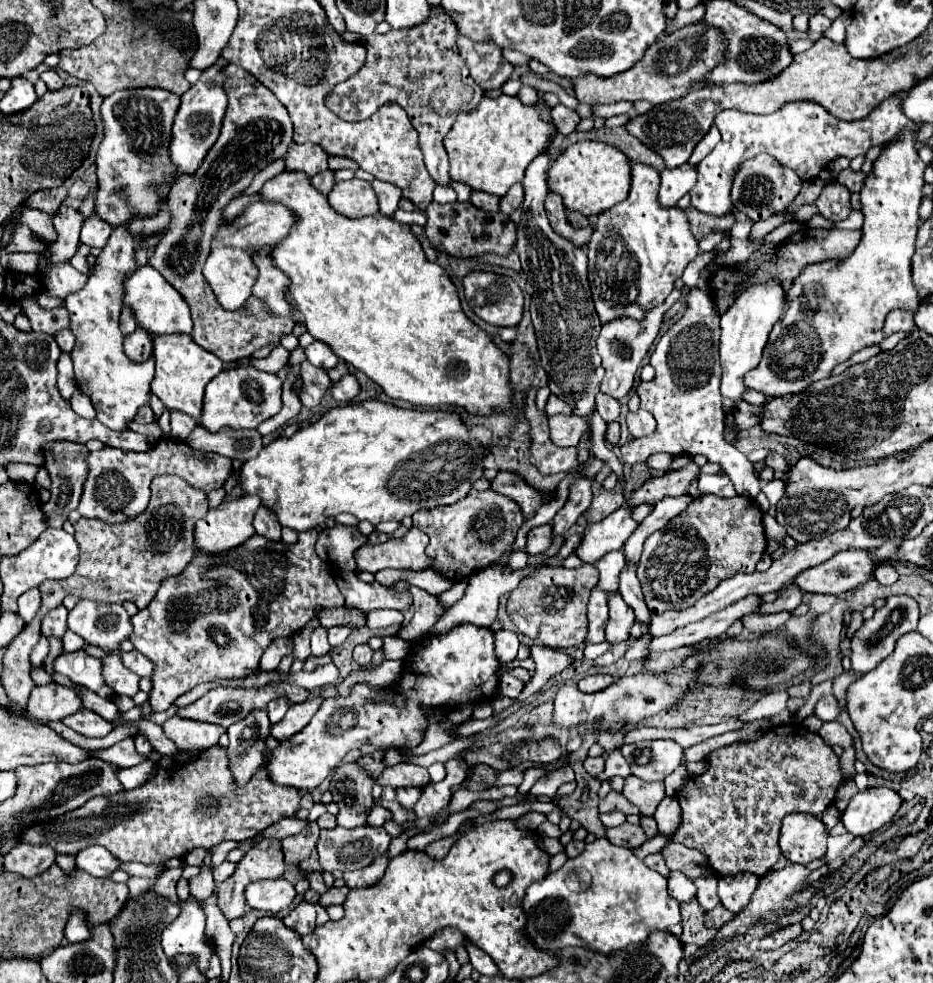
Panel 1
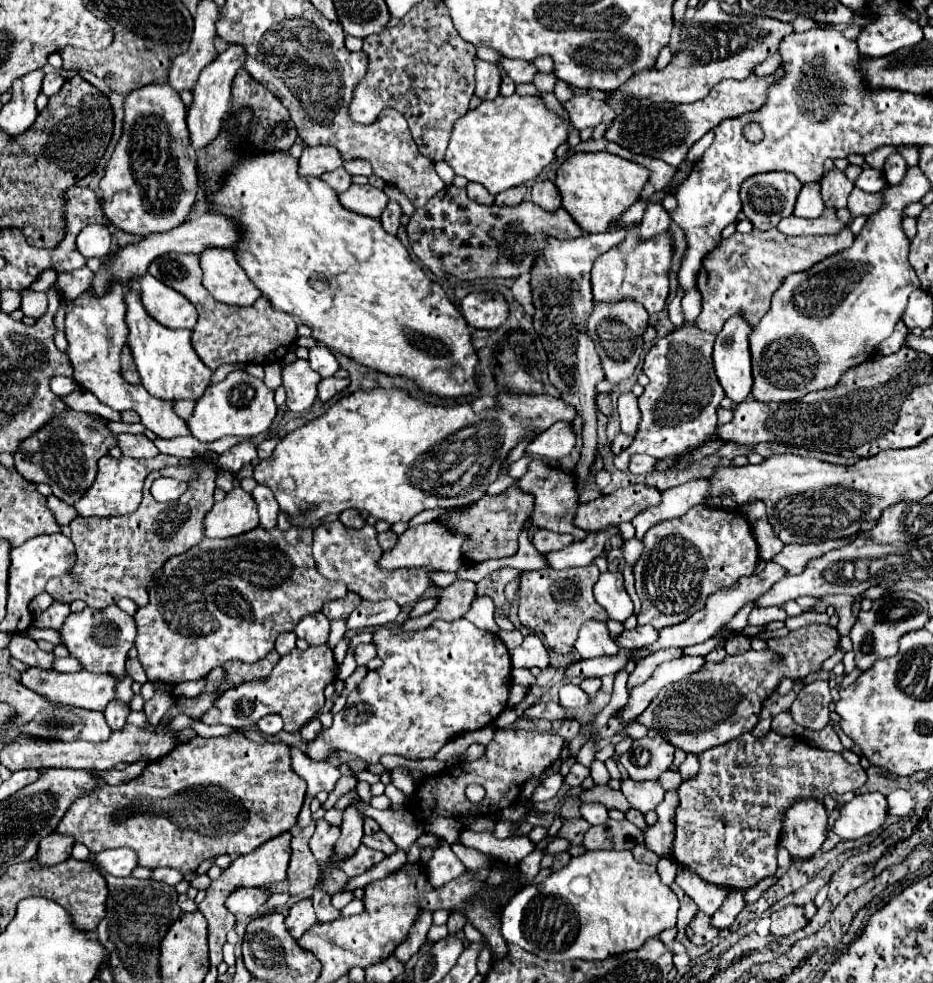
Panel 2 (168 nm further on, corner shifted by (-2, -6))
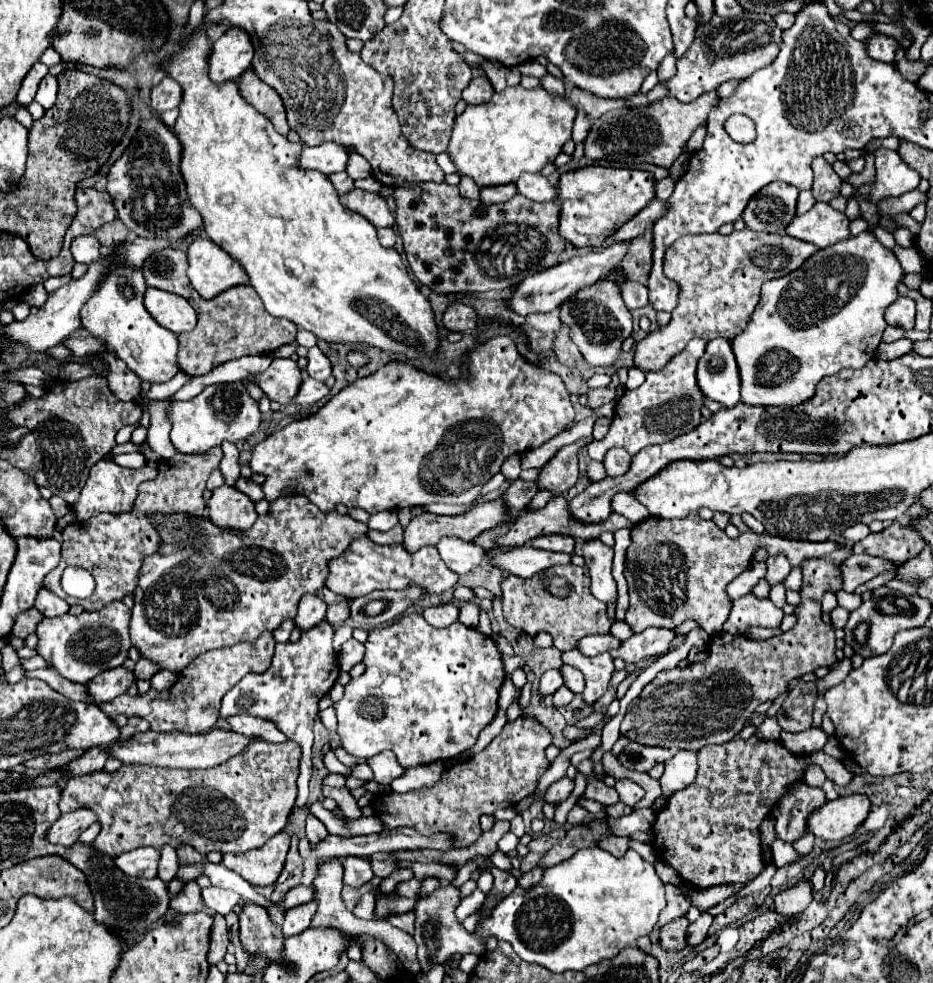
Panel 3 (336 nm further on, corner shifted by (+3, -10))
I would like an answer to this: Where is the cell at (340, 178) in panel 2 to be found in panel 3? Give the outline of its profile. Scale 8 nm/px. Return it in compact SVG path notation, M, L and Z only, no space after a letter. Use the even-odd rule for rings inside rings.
M335 172L335 174L329 176L329 180L333 182L333 186L337 188L339 194L347 194L347 192L351 192L355 188L353 178L347 172Z

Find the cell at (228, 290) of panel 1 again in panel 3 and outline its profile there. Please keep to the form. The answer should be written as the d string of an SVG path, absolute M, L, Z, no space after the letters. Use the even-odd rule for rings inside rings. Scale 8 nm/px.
M205 234L195 236L187 248L187 260L189 282L205 300L221 294L231 286L247 282L247 274L243 274L239 262L235 262L235 258L231 258Z

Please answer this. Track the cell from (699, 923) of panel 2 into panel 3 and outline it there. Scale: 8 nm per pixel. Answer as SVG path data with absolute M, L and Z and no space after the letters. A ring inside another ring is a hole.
M679 918L679 920L673 920L667 926L663 926L659 930L659 946L663 946L665 950L681 950L681 948L685 948L687 926L689 926L687 918Z

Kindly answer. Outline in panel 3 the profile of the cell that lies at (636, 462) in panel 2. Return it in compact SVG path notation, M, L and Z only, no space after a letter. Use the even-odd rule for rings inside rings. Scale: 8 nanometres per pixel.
M611 448L607 454L605 454L605 470L607 470L607 476L615 478L615 476L623 476L629 466L631 466L631 456L627 454L627 450L623 448Z

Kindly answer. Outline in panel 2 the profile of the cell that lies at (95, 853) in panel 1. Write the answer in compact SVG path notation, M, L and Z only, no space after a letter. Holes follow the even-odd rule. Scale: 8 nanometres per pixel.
M116 848L116 850L104 850L100 854L94 854L92 864L96 870L112 874L112 876L130 876L130 872L136 868L136 854L132 854L130 848Z

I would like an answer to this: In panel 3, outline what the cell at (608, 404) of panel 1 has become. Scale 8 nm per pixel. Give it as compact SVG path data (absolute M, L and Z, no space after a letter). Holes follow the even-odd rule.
M613 374L609 388L591 388L591 390L587 390L587 406L589 408L599 408L599 406L611 402L615 398L617 384L619 384L619 378L617 378L617 374Z

